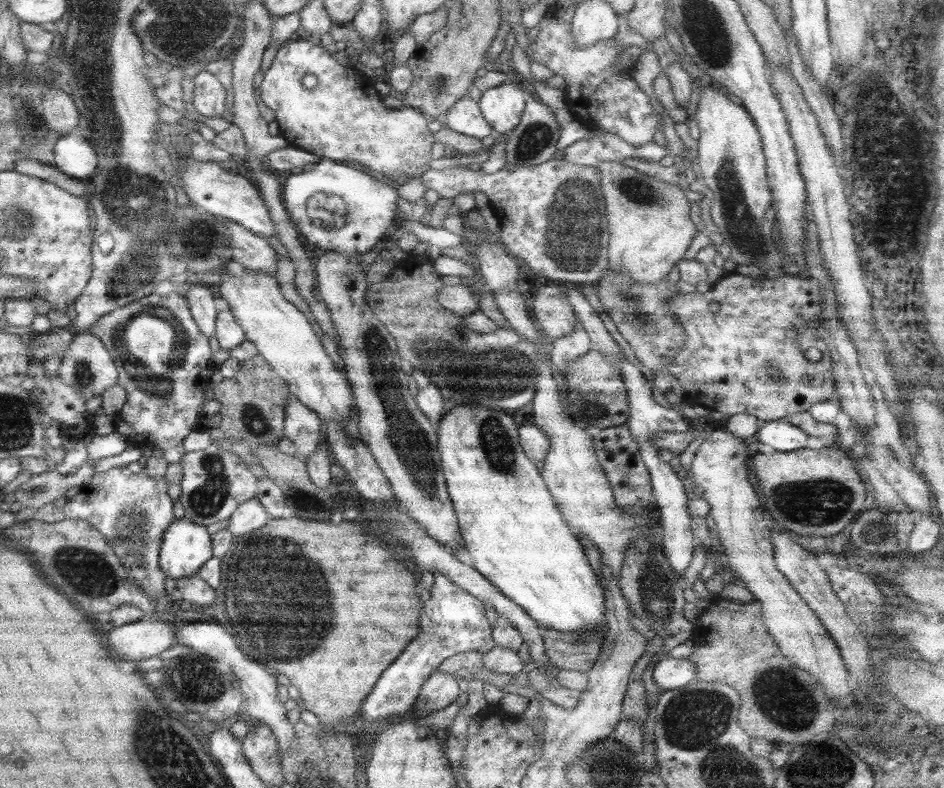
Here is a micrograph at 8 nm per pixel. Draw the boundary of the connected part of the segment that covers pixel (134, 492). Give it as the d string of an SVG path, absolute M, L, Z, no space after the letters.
M113 467L109 470L95 473L94 476L82 486L82 490L68 499L67 503L62 507L55 507L53 503L46 504L42 508L28 508L21 507L21 509L15 513L18 522L22 521L40 521L45 523L55 523L63 520L84 520L89 522L98 532L102 533L102 536L106 538L106 541L110 543L117 558L120 558L124 569L128 571L128 575L132 577L132 582L136 585L140 585L146 593L150 594L150 599L154 599L158 604L162 599L169 598L164 588L166 575L164 571L160 569L159 555L160 547L162 546L162 537L164 537L164 531L168 528L168 525L174 521L174 501L168 495L168 480L165 477L160 480L154 480L150 478L144 470L141 472L133 473L128 470L127 467Z

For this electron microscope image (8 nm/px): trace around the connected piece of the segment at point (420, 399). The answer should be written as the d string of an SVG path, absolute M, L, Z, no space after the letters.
M414 368L412 375L414 380L418 382L418 394L414 397L417 408L428 418L428 421L436 429L440 425L442 418L446 415L444 398L440 396L440 390L420 370Z

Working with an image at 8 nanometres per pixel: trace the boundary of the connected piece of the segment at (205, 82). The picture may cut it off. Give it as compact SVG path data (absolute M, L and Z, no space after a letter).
M202 67L194 74L194 101L192 109L202 116L221 117L226 107L226 91L221 82Z

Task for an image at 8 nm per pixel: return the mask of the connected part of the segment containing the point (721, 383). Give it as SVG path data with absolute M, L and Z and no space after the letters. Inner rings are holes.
M737 272L727 273L724 277L705 294L700 292L692 292L690 294L677 293L670 301L671 313L674 314L680 322L680 325L684 326L686 334L686 341L683 350L674 358L672 362L664 368L667 370L676 380L680 383L681 390L684 392L685 400L692 406L704 406L708 410L721 412L723 415L733 416L736 414L750 414L758 418L762 422L770 422L770 420L780 420L786 416L792 414L799 414L799 412L807 412L810 406L816 405L818 402L825 402L832 392L835 391L835 382L833 379L833 372L830 372L830 354L828 354L828 348L824 346L824 342L817 338L817 335L810 330L810 332L804 332L805 325L812 322L818 324L820 321L821 311L821 295L819 288L810 286L810 278L808 276L796 277L788 274L782 274L780 278L776 280L770 280L769 278L763 278L760 282L752 280L746 276L739 275ZM717 302L720 305L718 312L710 312L709 304ZM808 348L818 348L822 352L822 358L818 362L808 362L804 354L804 350ZM771 368L775 368L780 372L778 376L771 374Z

